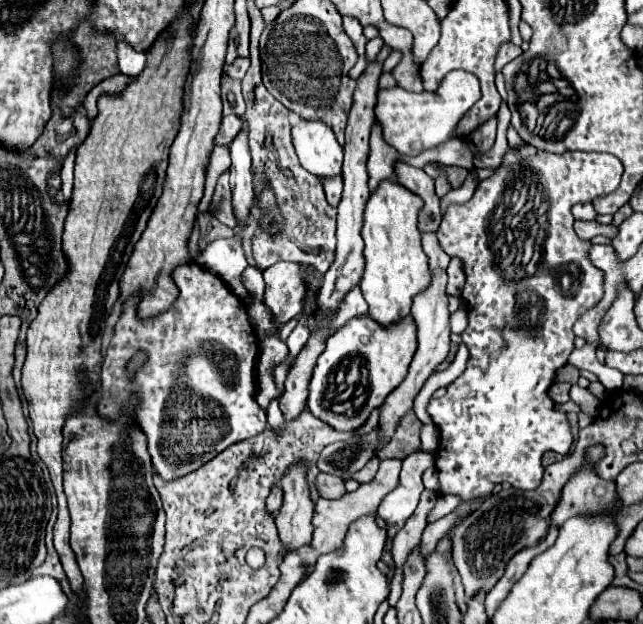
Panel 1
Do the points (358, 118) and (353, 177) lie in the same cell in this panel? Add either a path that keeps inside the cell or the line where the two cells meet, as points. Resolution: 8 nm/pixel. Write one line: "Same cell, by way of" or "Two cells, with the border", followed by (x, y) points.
Same cell, by way of (355, 146)

